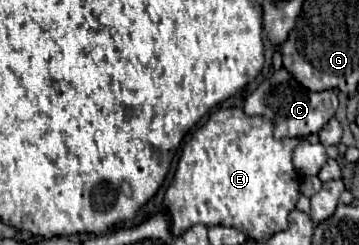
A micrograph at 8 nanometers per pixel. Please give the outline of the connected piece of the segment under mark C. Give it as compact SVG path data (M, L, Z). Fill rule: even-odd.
M279 70L271 80L259 84L259 88L245 100L245 114L265 116L275 124L275 136L307 136L317 134L337 112L337 90L311 92L297 84L287 70Z

